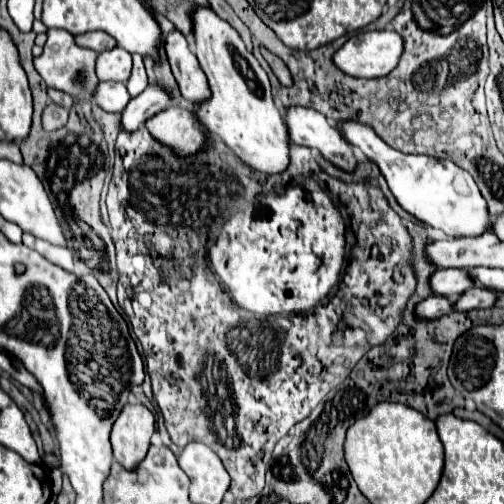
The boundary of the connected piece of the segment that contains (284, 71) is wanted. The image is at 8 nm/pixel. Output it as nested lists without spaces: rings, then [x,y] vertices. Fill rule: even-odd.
[[[261,48],[261,52],[263,52],[263,58],[269,62],[269,66],[271,66],[271,70],[273,70],[273,74],[277,76],[277,80],[283,84],[283,86],[291,86],[293,84],[293,78],[291,78],[291,72],[289,72],[289,68],[275,56],[275,54],[271,54],[271,52],[267,52],[265,48]]]

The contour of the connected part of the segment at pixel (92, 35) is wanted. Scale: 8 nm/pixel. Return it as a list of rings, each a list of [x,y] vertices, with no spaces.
[[[87,32],[83,36],[75,36],[75,42],[83,48],[91,48],[95,52],[103,52],[103,50],[111,50],[117,46],[115,38],[107,36],[105,32]]]

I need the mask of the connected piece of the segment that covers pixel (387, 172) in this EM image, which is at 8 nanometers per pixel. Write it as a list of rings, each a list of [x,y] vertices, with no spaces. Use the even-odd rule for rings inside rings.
[[[343,120],[339,122],[339,130],[351,146],[361,148],[361,152],[369,160],[377,162],[389,184],[389,190],[393,192],[401,208],[423,220],[427,226],[443,230],[451,238],[481,236],[483,232],[491,230],[487,200],[483,198],[467,170],[459,168],[451,160],[441,162],[425,154],[403,154],[399,150],[393,150],[375,134],[371,126],[361,124],[359,120]]]

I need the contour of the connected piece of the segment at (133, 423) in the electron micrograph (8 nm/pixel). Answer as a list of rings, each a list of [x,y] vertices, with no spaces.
[[[127,404],[111,430],[113,456],[125,470],[135,470],[149,450],[155,418],[143,404]]]

